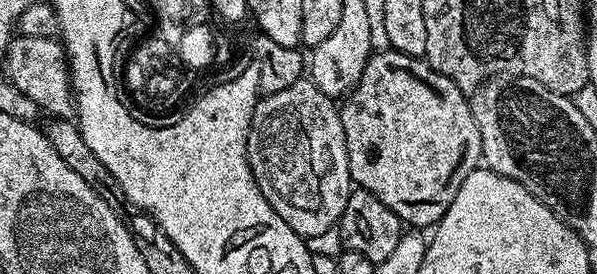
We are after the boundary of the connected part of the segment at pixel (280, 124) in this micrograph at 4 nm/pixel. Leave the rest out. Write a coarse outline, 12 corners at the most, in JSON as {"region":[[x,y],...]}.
{"region":[[310,80],[260,97],[247,159],[304,240],[353,189],[336,99]]}

